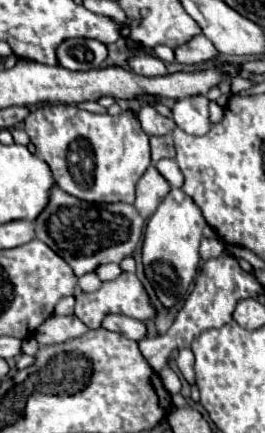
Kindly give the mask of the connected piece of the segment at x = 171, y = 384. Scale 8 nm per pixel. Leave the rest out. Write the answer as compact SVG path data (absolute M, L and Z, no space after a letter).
M165 366L161 372L158 374L168 392L171 395L177 394L181 391L182 383L178 375L169 368Z

